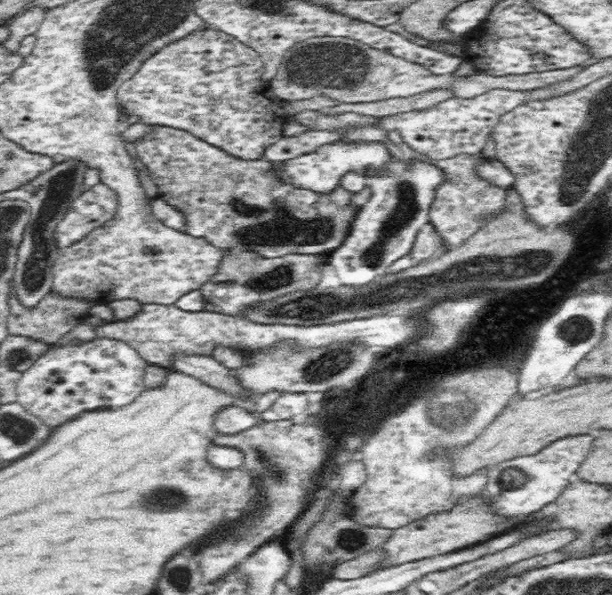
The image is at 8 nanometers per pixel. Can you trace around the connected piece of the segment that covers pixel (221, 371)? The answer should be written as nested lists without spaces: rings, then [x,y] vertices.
[[[177,352],[171,356],[171,366],[167,370],[173,372],[181,372],[183,376],[195,376],[199,378],[203,384],[209,386],[217,386],[223,390],[229,390],[233,394],[239,392],[237,382],[229,376],[229,370],[225,366],[221,366],[217,360],[213,360],[213,356],[205,354],[205,356],[197,356],[197,354],[187,354],[187,352]]]

